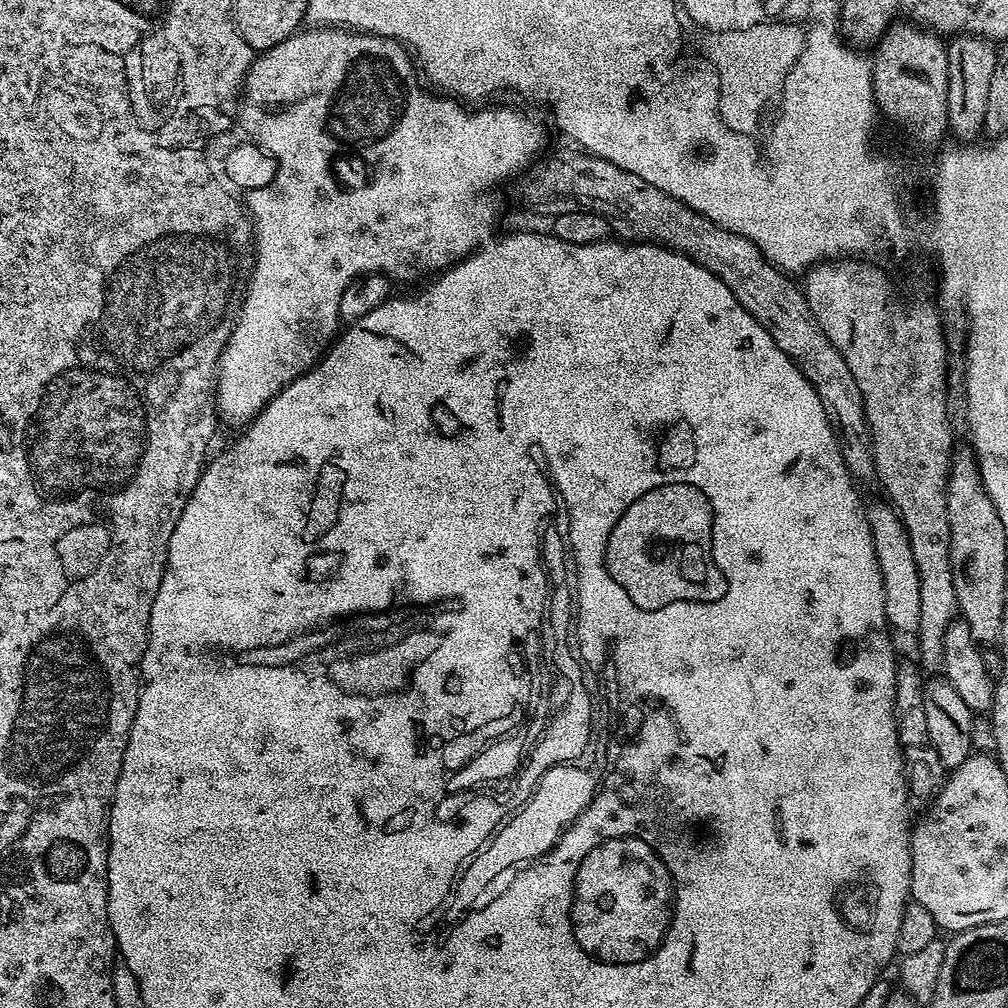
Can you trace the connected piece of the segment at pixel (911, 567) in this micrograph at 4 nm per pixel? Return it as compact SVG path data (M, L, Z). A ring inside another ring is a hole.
M887 503L884 504L876 504L873 508L871 505L868 524L872 527L878 566L882 570L882 586L886 594L886 618L897 633L905 632L906 635L915 637L918 633L918 621L922 618L922 586L918 566L914 564L908 532L896 509Z

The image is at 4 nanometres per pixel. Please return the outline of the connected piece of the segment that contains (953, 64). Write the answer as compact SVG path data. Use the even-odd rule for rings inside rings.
M957 34L951 37L948 50L948 132L957 141L972 142L984 131L986 97L990 74L994 74L996 48L983 36Z

